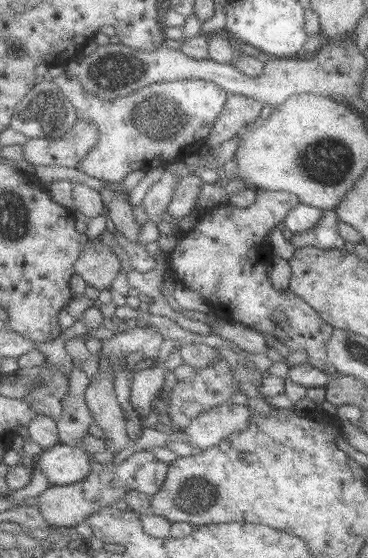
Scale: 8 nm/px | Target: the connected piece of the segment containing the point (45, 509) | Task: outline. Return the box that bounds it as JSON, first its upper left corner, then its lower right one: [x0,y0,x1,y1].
[37,451,170,527]

